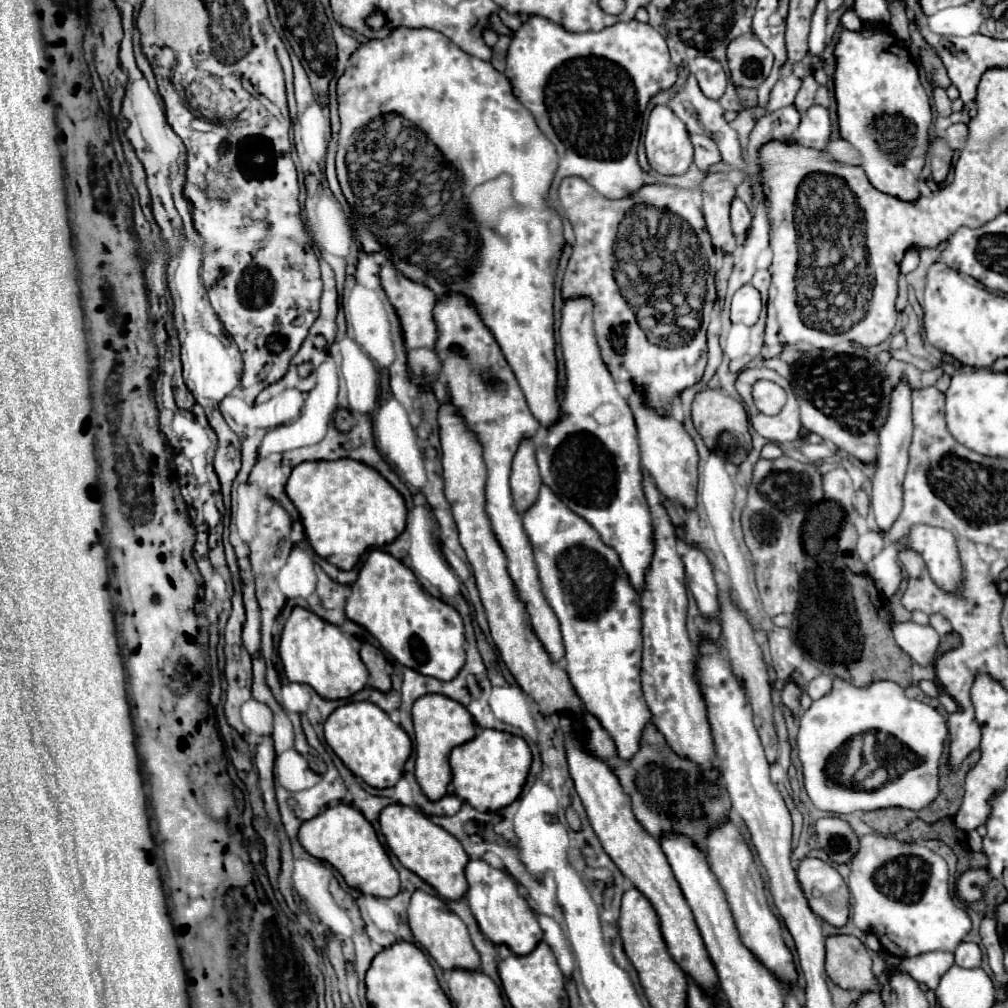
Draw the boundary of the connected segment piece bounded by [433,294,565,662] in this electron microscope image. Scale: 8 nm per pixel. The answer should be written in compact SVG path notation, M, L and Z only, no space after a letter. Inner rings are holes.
M451 294L443 298L435 310L433 318L437 324L437 342L435 352L441 360L441 382L447 390L449 402L455 406L457 414L463 418L467 430L471 430L483 446L483 462L487 466L487 484L485 484L485 508L493 526L493 534L501 544L507 556L509 578L515 584L517 598L525 604L527 614L531 614L531 626L535 626L535 636L547 646L547 654L553 662L561 662L565 656L563 638L559 630L559 620L551 610L549 602L541 592L537 578L537 566L533 562L533 550L529 538L523 532L521 516L513 508L509 476L513 456L523 440L529 440L541 428L539 420L531 414L523 390L509 368L507 360L501 354L499 344L493 334L479 320L475 308L467 302L465 296ZM489 376L489 382L487 382Z

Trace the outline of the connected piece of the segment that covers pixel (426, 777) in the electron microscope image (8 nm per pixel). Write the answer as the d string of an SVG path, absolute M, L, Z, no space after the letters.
M427 694L421 696L413 704L413 727L415 734L415 778L423 790L423 794L437 802L447 794L447 786L451 782L451 768L449 768L449 754L455 746L461 746L463 742L469 742L477 726L473 724L471 714L455 700L439 696L439 694Z

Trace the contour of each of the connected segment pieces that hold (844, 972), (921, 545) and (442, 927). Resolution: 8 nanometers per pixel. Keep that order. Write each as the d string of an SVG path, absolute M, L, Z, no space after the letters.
M829 936L825 940L825 950L825 972L839 988L859 992L879 988L879 980L871 972L871 956L857 936Z
M913 526L909 544L927 562L929 574L937 586L949 592L957 592L961 586L961 562L957 556L955 538L949 530L935 526Z
M415 890L409 904L409 926L413 930L415 940L429 952L429 956L443 968L443 970L477 970L479 968L479 954L473 948L469 938L467 926L463 920L449 910L449 906L433 894L423 890Z

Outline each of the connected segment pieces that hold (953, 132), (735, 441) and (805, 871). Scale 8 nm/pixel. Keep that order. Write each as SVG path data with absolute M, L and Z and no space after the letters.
M949 126L949 130L947 130L947 144L953 150L963 150L967 134L969 134L967 126Z
M703 390L695 396L693 400L693 424L695 430L701 434L705 446L721 456L725 462L731 462L735 466L739 466L747 454L751 452L751 434L749 434L749 420L747 420L747 412L741 406L741 402L737 402L731 396L721 394L719 390Z
M803 858L797 878L813 912L831 926L843 926L849 916L849 890L841 874L819 858Z

